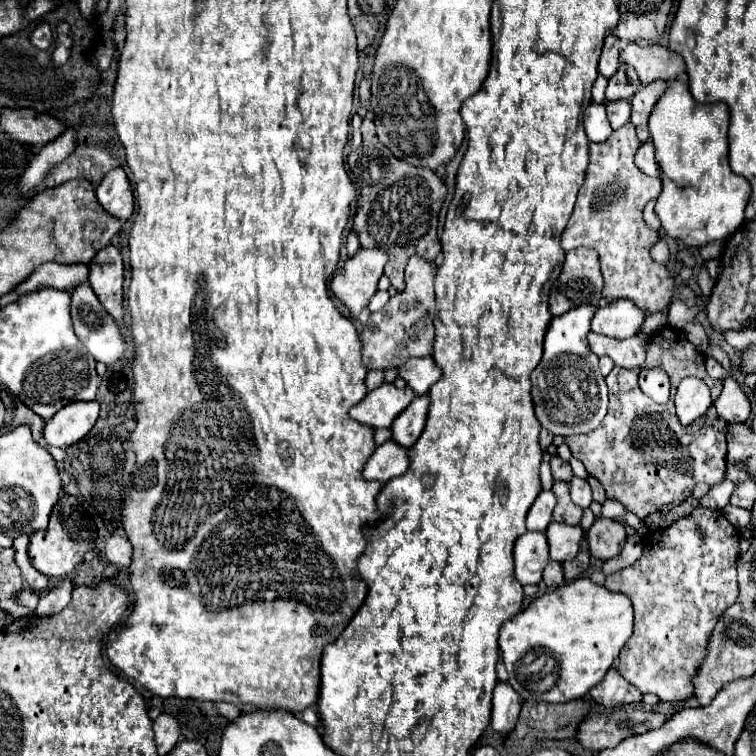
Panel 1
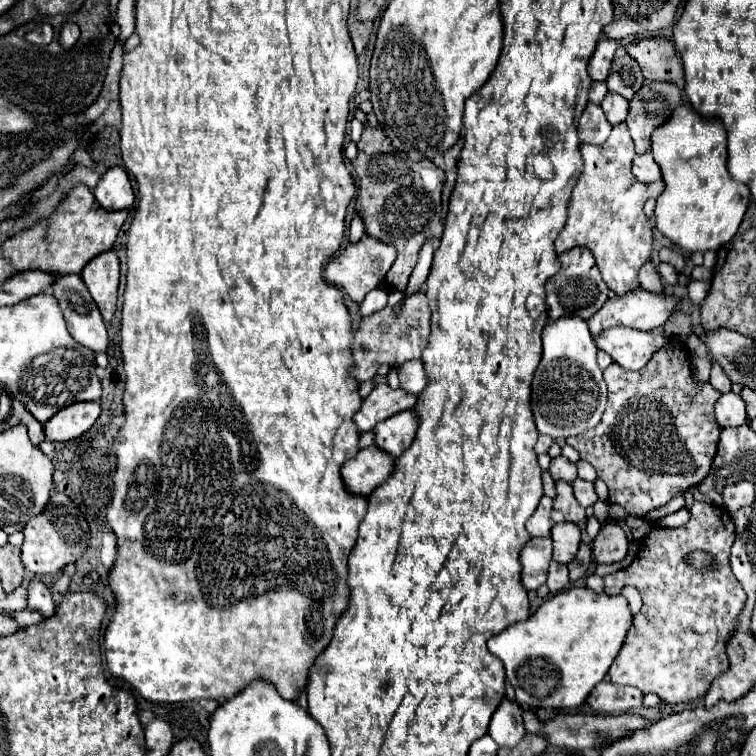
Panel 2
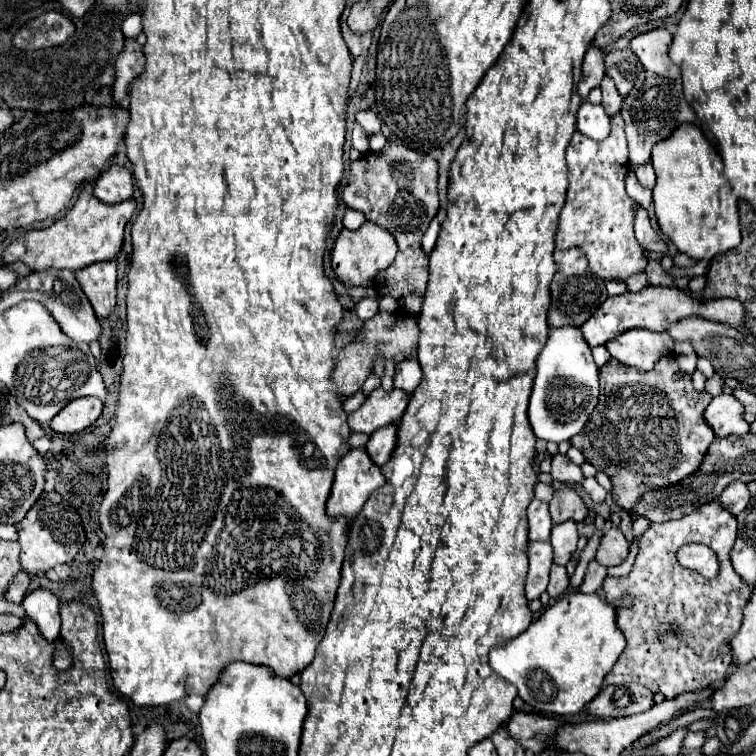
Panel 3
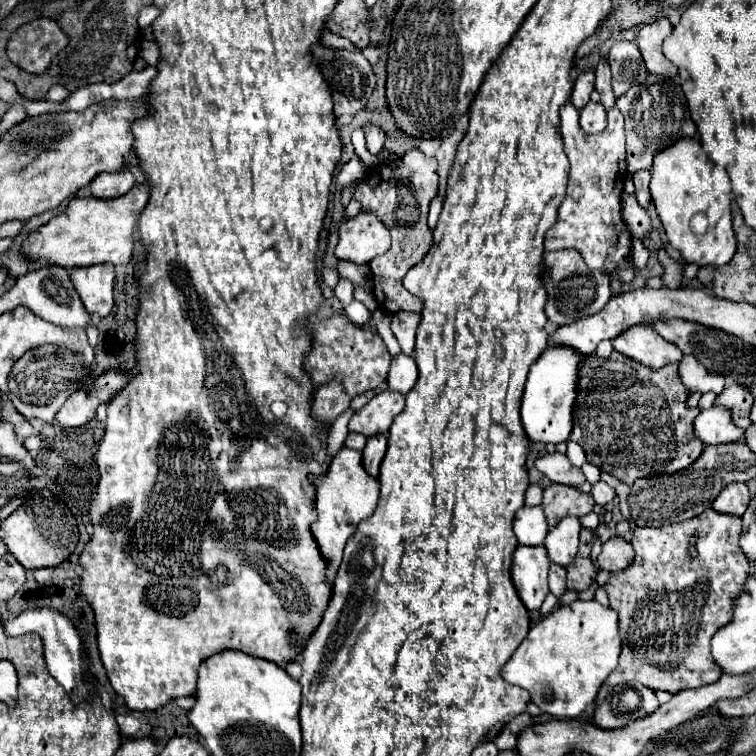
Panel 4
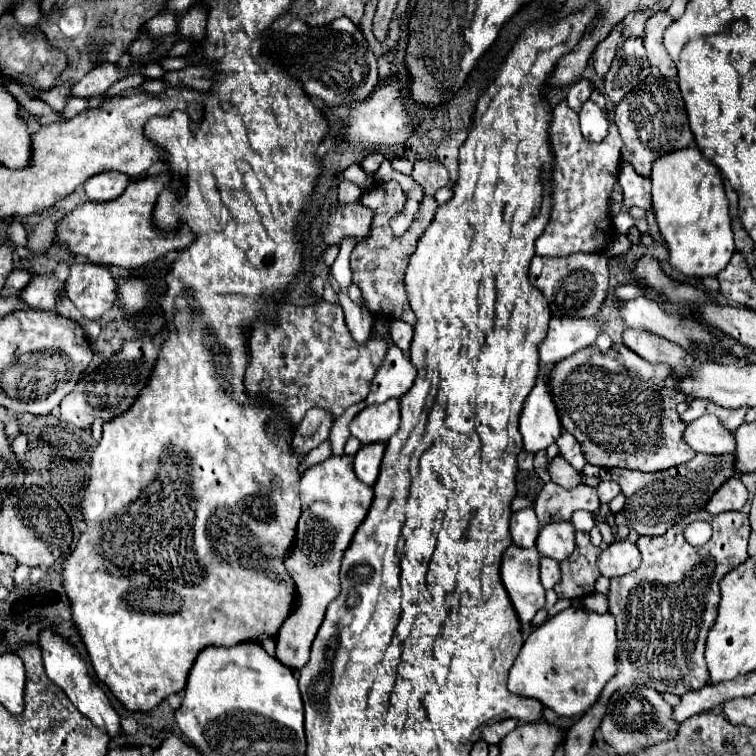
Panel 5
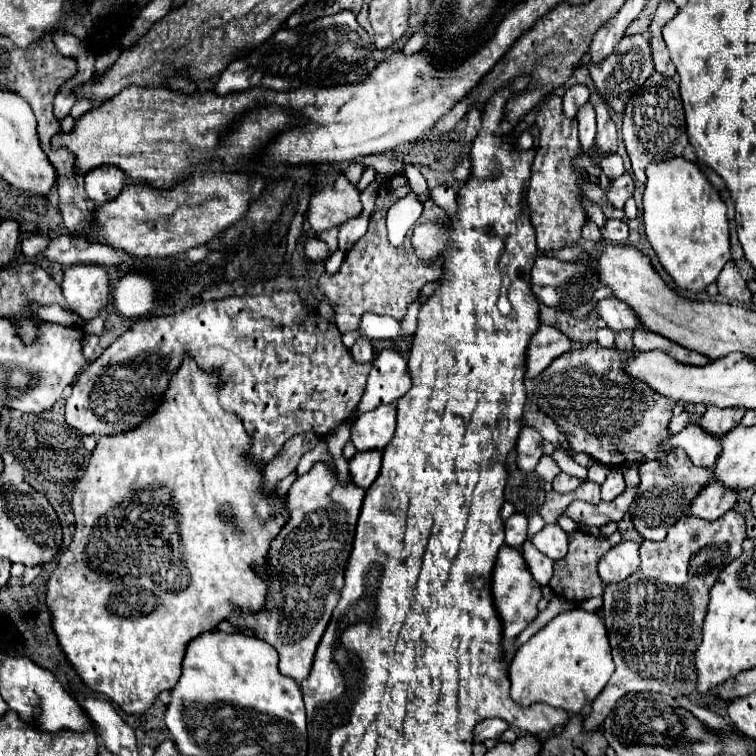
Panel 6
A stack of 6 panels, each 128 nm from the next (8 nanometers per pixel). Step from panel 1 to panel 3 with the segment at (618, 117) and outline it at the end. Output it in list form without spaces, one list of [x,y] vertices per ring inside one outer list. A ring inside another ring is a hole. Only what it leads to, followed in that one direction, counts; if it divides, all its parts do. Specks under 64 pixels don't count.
[[[604,78],[602,84],[600,84],[600,88],[602,88],[602,94],[604,94],[604,98],[602,98],[602,106],[604,106],[606,114],[608,114],[608,116],[618,114],[618,112],[622,110],[622,96],[618,94],[616,86],[612,84],[612,80]]]

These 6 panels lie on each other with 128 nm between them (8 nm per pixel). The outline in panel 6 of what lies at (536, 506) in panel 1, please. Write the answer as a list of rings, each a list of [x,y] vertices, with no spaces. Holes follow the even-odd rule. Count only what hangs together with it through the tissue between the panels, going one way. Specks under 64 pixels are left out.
[[[512,514],[506,520],[506,544],[512,548],[520,548],[528,536],[528,516],[526,514]]]

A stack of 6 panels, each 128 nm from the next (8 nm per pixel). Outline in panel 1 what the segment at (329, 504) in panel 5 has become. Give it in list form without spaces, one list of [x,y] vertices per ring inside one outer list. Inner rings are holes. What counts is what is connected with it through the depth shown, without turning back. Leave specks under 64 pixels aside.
[[[386,442],[374,450],[364,468],[364,478],[390,482],[392,478],[404,474],[410,466],[408,450],[396,442]]]

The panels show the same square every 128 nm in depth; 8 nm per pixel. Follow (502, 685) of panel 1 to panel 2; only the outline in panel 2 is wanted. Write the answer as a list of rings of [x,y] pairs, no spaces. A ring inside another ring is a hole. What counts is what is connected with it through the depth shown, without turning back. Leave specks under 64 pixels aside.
[[[504,696],[500,706],[496,708],[488,734],[492,740],[500,746],[516,746],[518,740],[524,738],[524,722],[522,722],[522,708],[516,700],[510,700]]]

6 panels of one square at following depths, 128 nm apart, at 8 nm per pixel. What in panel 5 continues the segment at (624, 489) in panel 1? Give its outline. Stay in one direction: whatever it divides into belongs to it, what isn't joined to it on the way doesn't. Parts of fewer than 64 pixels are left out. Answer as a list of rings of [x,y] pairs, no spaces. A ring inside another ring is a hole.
[[[614,344],[608,352],[588,346],[554,364],[550,390],[564,430],[582,444],[588,464],[658,472],[696,456],[682,438],[686,422],[680,420],[676,406],[686,400],[686,394],[676,386],[674,368],[650,364],[624,344]]]

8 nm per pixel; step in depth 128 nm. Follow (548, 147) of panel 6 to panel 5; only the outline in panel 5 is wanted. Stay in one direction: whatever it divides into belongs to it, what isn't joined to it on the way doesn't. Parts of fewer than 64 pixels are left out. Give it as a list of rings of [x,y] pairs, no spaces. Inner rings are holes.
[[[560,102],[554,108],[554,120],[550,124],[550,140],[554,144],[554,190],[552,190],[552,218],[544,234],[536,240],[536,254],[540,256],[568,256],[572,252],[602,254],[616,230],[610,214],[610,192],[620,174],[620,150],[622,138],[618,126],[610,122],[608,136],[602,142],[590,142],[582,136],[578,126],[578,114]]]

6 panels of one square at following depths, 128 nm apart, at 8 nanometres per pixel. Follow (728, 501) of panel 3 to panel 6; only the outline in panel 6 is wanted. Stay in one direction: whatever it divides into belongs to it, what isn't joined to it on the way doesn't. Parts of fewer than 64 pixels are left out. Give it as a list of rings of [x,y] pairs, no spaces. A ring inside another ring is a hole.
[[[712,480],[708,484],[708,488],[704,488],[704,492],[700,492],[700,496],[696,496],[696,500],[692,502],[692,516],[700,516],[704,520],[716,520],[722,514],[726,514],[728,510],[734,508],[738,500],[738,492],[724,488],[724,484]]]

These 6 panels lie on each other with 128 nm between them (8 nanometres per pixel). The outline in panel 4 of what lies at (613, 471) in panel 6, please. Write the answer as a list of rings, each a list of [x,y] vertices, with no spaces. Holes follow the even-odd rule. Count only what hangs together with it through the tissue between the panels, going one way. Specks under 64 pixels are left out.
[[[600,480],[600,482],[596,482],[596,484],[592,484],[590,494],[592,494],[594,502],[596,502],[596,504],[600,504],[600,506],[602,506],[602,504],[612,502],[612,498],[616,496],[616,492],[612,492],[612,488],[610,488],[608,484],[604,484],[602,480]]]

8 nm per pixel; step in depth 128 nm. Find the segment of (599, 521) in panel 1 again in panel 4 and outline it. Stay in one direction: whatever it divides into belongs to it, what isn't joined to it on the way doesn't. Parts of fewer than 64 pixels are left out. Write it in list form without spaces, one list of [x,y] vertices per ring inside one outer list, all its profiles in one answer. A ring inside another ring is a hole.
[[[612,536],[610,540],[606,540],[602,544],[602,552],[596,560],[600,570],[608,570],[608,572],[618,572],[628,568],[628,564],[632,562],[632,546],[626,538],[622,536]]]

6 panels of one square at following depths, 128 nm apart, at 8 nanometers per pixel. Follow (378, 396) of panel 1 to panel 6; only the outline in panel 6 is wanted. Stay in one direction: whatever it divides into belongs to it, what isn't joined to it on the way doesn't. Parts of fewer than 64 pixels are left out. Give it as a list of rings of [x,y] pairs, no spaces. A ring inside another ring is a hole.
[[[386,404],[360,414],[352,424],[352,442],[358,452],[384,450],[396,430],[396,406]]]

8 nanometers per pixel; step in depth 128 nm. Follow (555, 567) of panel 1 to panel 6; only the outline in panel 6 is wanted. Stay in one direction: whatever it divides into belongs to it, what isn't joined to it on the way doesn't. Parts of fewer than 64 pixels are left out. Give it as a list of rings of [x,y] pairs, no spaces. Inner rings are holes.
[[[526,542],[524,548],[522,548],[522,554],[528,562],[528,568],[534,576],[534,580],[540,584],[540,586],[548,586],[550,578],[552,578],[552,572],[554,572],[554,560],[550,560],[548,556],[544,556],[542,552],[538,552],[532,542]]]

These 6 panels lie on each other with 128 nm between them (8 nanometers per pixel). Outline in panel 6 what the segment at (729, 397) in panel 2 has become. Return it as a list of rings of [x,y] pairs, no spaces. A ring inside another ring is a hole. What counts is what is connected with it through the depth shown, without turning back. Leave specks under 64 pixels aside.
[[[688,424],[680,434],[682,440],[682,450],[688,454],[688,458],[696,464],[696,466],[706,466],[706,468],[714,468],[722,446],[720,446],[720,438],[716,438],[714,434],[706,432],[700,424]]]

